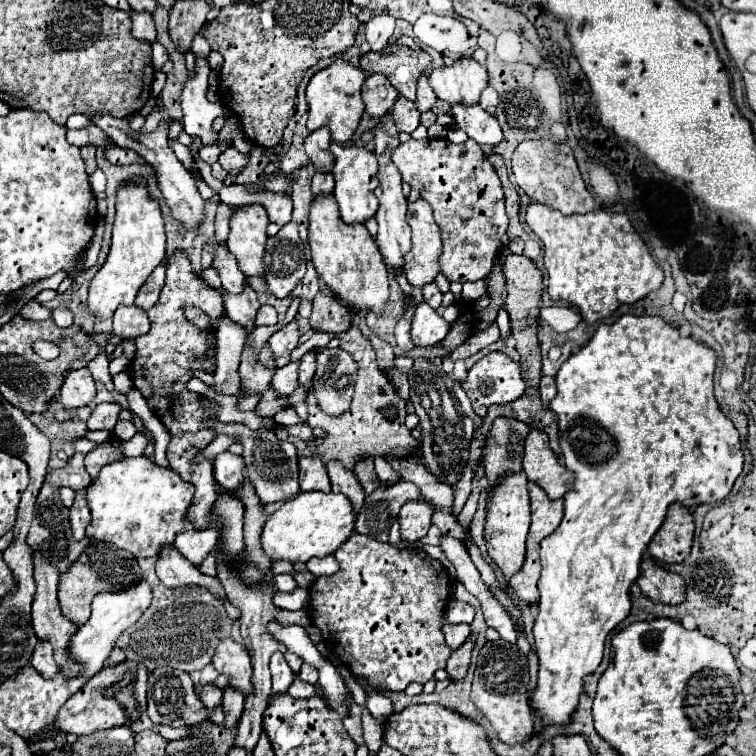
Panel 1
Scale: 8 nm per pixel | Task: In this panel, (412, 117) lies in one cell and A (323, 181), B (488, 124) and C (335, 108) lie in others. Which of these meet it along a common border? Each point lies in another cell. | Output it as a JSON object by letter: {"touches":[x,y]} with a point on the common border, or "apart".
{"A":"apart","B":"apart","C":"apart"}

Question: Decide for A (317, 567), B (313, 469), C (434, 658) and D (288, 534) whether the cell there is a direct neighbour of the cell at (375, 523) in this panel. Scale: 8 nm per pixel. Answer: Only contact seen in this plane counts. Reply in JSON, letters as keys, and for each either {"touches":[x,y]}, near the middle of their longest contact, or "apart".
{"A":"apart","B":"apart","C":{"touches":[371,537]},"D":{"touches":[354,523]}}

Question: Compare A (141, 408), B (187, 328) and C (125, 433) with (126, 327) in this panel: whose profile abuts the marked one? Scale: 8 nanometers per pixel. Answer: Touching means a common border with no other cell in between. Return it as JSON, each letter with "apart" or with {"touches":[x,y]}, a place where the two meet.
{"A":"apart","B":{"touches":[149,326]},"C":"apart"}

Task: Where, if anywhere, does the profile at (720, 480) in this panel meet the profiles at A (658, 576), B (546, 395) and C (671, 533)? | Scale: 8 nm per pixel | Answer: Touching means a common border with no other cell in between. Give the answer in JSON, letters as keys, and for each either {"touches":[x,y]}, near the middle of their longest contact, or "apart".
{"A":{"touches":[639,565]},"B":{"touches":[557,391]},"C":{"touches":[660,526]}}

